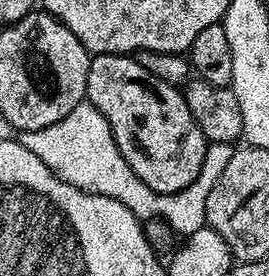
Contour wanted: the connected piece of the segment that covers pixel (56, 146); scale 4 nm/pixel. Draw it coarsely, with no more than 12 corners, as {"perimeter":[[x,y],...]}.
{"perimeter":[[88,100],[21,131],[60,180],[120,200],[178,236],[206,226],[208,192],[235,152],[209,143],[200,176],[157,194],[120,156]]}

